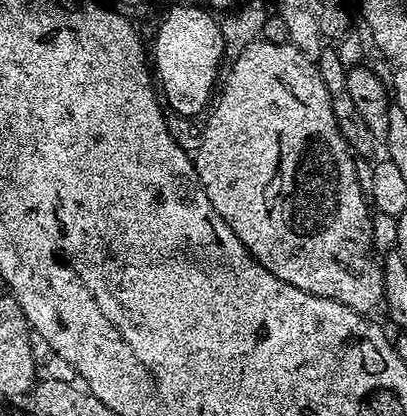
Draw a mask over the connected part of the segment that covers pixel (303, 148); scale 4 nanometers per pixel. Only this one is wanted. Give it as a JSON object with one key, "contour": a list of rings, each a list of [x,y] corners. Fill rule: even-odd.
{"contour":[[[262,37],[249,43],[239,53],[239,57],[228,64],[229,76],[220,84],[219,93],[211,110],[208,112],[209,120],[203,123],[201,133],[201,144],[195,152],[195,166],[197,176],[207,193],[207,201],[227,221],[231,233],[239,237],[241,244],[250,251],[279,281],[287,281],[287,285],[295,285],[295,289],[303,289],[303,293],[311,293],[315,297],[327,297],[327,301],[339,301],[339,305],[347,305],[347,309],[370,313],[382,306],[385,298],[383,289],[383,273],[381,272],[381,263],[373,249],[371,241],[371,225],[373,224],[373,215],[367,204],[367,197],[360,191],[359,181],[355,177],[355,165],[353,164],[354,152],[349,150],[349,144],[339,133],[339,125],[335,121],[335,113],[331,109],[331,97],[327,93],[327,85],[323,85],[323,77],[319,77],[319,69],[314,60],[308,59],[299,49],[295,49],[293,44],[288,41],[282,43],[272,43],[268,37]]]}

